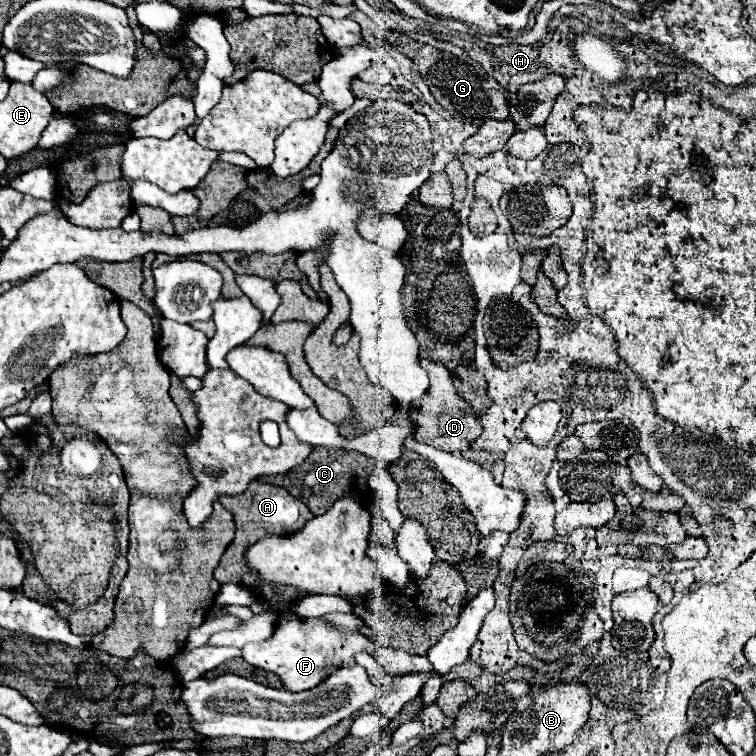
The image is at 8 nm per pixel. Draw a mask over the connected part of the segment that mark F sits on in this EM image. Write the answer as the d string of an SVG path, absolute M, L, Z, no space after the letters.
M284 610L282 614L288 614L288 622L282 622L276 628L276 632L272 634L272 638L268 638L264 642L256 642L256 644L246 644L242 648L242 656L244 656L244 660L248 664L254 664L254 666L258 666L262 670L270 670L276 676L280 676L280 682L282 682L284 690L302 692L302 690L316 688L320 682L324 682L330 676L328 668L334 668L334 670L346 668L346 666L354 664L354 656L358 652L366 652L366 654L374 656L378 660L378 664L390 676L418 674L418 672L432 674L424 682L424 686L420 690L420 698L422 698L424 706L428 706L428 704L432 704L436 700L438 690L442 686L442 678L434 672L432 664L428 664L426 656L410 654L410 652L398 650L398 648L378 646L368 636L364 636L360 632L342 632L332 622L328 622L324 618L298 618L292 610Z

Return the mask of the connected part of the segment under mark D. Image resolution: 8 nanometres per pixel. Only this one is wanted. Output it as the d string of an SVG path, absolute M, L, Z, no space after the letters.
M422 360L422 368L430 376L430 388L428 392L420 398L420 406L412 406L410 418L416 424L414 440L434 446L444 452L464 452L470 448L470 444L480 436L482 424L480 424L480 414L474 412L474 408L462 400L452 384L452 374L448 372L446 366L430 360Z

